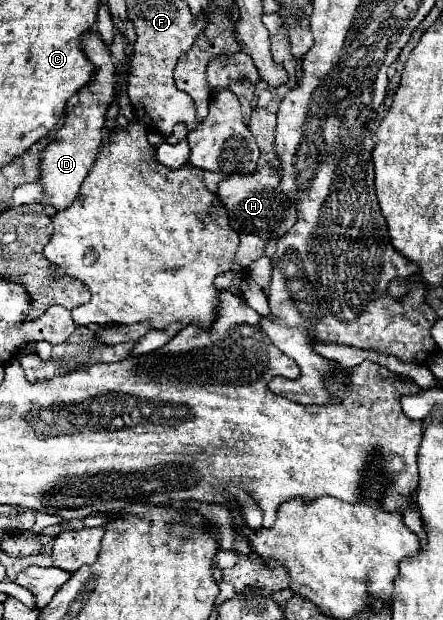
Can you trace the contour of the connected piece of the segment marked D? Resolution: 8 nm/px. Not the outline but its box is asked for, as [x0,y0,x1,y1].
[38,31,116,211]

